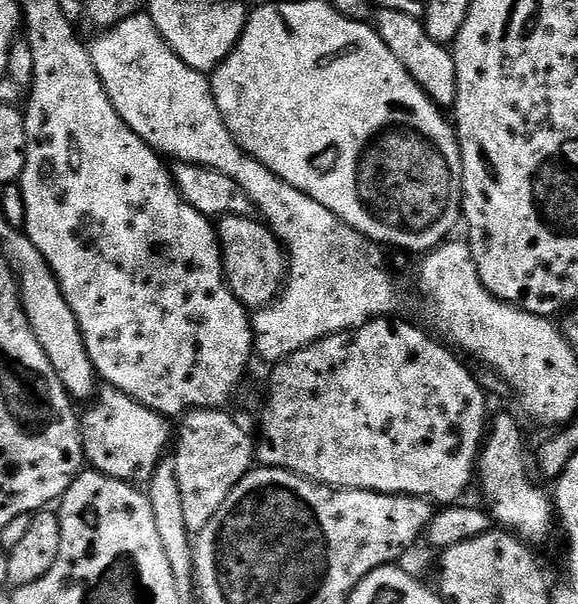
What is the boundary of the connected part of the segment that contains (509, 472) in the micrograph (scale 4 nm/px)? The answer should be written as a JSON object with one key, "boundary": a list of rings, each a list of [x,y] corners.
{"boundary":[[[493,415],[478,461],[478,476],[484,479],[484,496],[489,504],[487,507],[497,525],[536,545],[552,532],[554,504],[549,493],[547,496],[538,485],[532,484],[532,472],[534,476],[534,460],[530,448],[528,452],[524,445],[524,432],[519,422],[512,416]]]}

